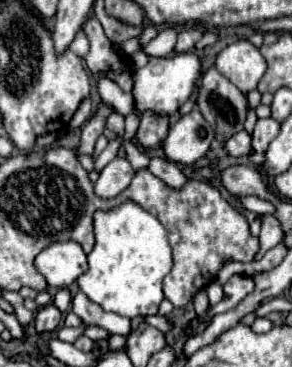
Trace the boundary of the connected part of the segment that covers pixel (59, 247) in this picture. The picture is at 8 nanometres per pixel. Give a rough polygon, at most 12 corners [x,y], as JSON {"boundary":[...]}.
{"boundary":[[56,241],[36,255],[48,287],[62,289],[86,271],[74,241]]}

